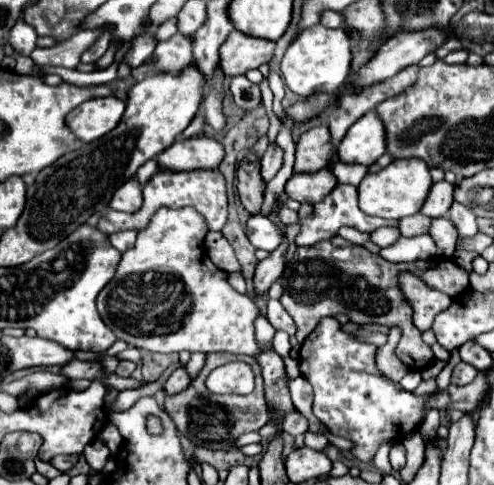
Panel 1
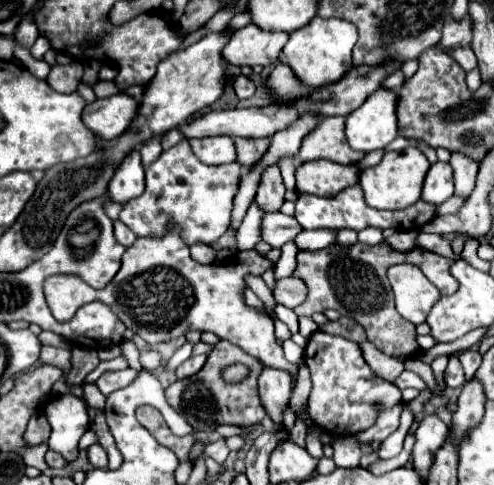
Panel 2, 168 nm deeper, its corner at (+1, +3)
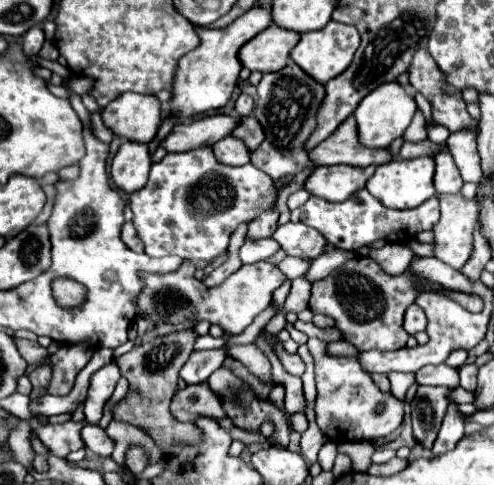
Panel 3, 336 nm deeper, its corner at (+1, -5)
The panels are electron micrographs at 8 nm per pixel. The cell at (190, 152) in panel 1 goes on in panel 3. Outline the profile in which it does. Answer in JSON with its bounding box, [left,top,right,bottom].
[214,136,250,166]

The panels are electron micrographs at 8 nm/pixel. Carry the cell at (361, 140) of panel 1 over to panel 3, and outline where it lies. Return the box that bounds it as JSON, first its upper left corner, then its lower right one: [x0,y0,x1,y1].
[354,82,416,148]

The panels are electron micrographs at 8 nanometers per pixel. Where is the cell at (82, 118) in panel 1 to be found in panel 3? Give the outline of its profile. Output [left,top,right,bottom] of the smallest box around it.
[102,92,162,144]

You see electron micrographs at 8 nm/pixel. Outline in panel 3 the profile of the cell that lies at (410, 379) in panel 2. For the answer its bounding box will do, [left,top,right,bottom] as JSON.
[410,386,476,448]

